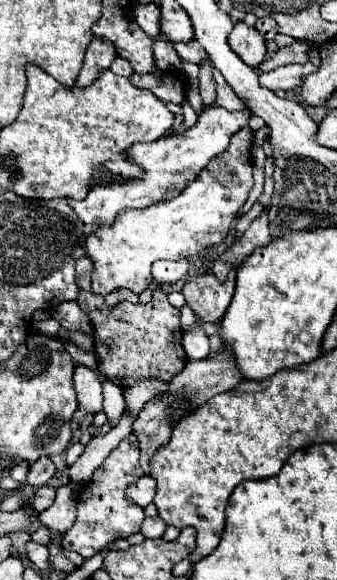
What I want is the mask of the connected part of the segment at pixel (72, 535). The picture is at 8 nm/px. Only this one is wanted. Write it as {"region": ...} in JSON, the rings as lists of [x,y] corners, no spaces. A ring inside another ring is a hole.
{"region":[[[133,434],[121,440],[121,444],[113,448],[103,464],[93,472],[91,480],[87,484],[81,484],[77,490],[77,518],[73,528],[63,534],[61,544],[65,550],[77,552],[85,560],[107,548],[107,544],[141,530],[141,522],[145,518],[143,508],[133,504],[125,494],[125,490],[143,476],[143,470],[139,466],[139,448],[131,442],[137,442]]]}

